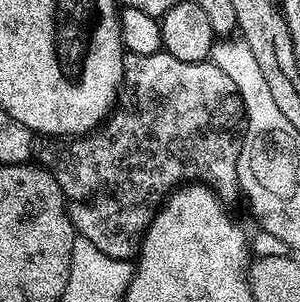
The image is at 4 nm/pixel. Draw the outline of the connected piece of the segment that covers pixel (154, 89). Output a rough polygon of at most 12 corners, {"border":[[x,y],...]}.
{"border":[[129,55],[115,108],[35,157],[78,234],[136,258],[182,183],[238,196],[212,60]]}

